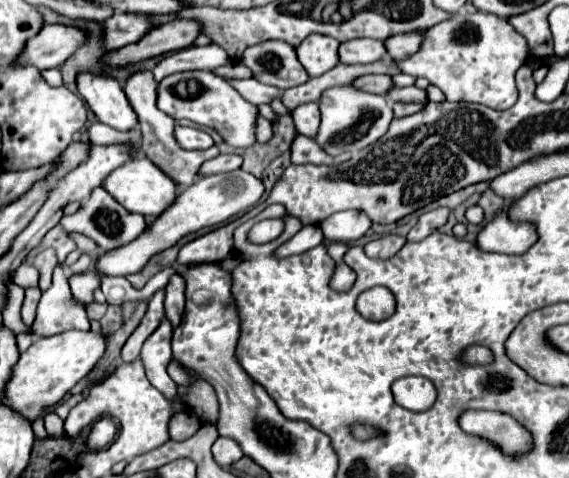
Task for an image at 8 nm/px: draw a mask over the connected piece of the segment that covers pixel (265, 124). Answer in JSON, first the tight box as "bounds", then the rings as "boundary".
{"bounds":[256,116,272,144],"boundary":[[[260,116],[260,124],[256,126],[256,140],[258,140],[260,144],[264,144],[264,142],[268,142],[270,138],[272,138],[272,124],[270,124],[266,118]]]}

